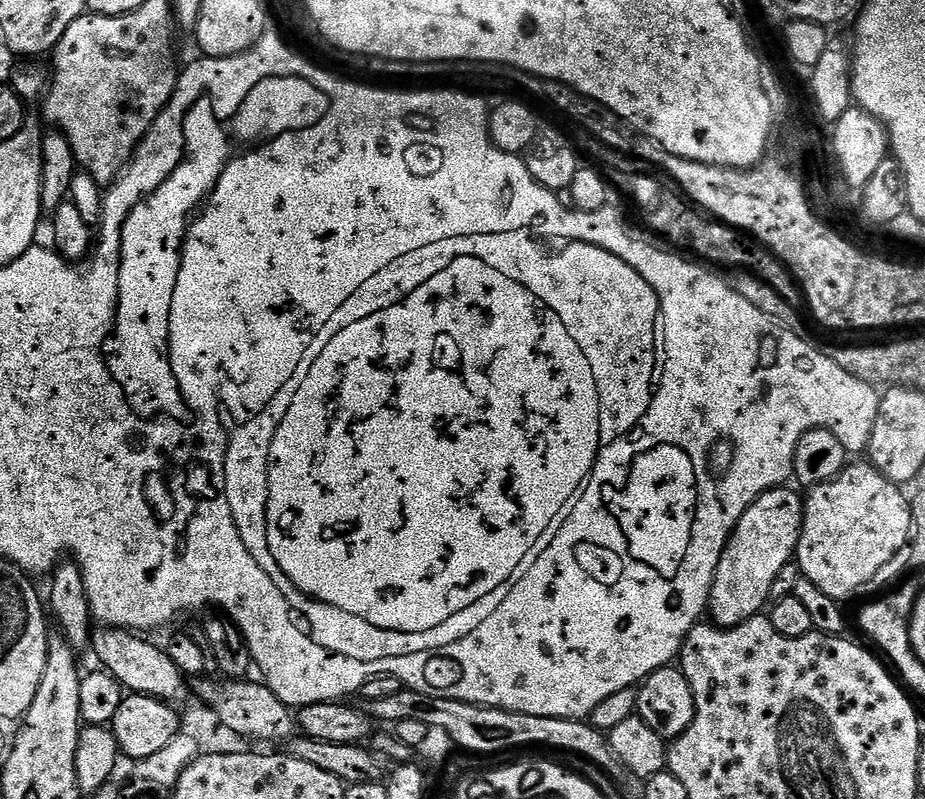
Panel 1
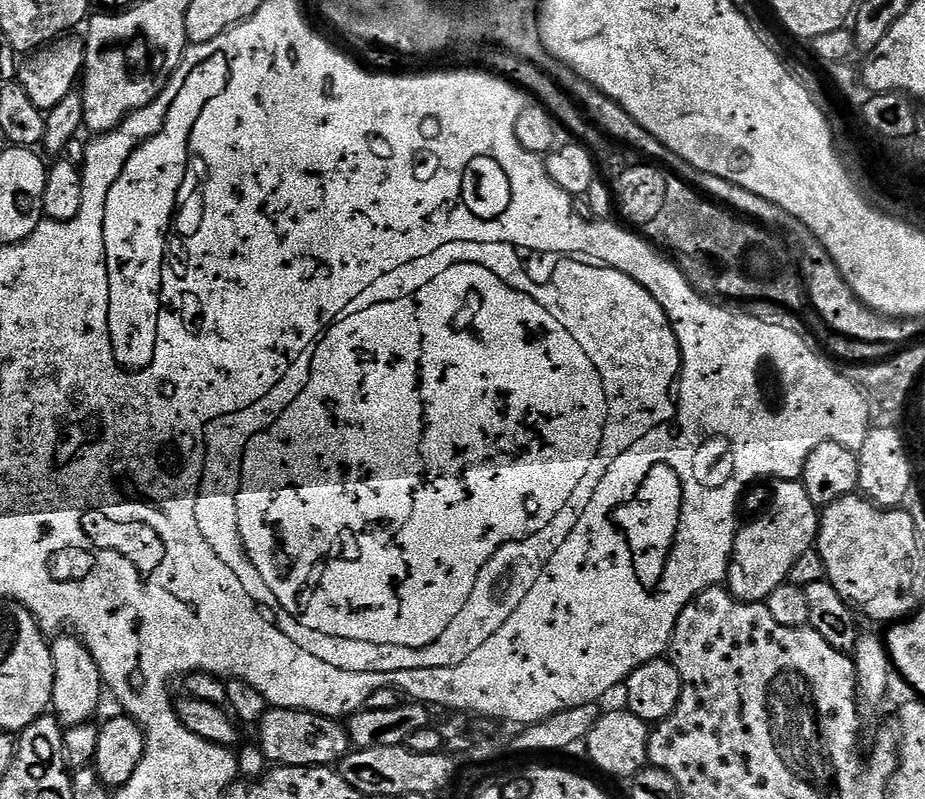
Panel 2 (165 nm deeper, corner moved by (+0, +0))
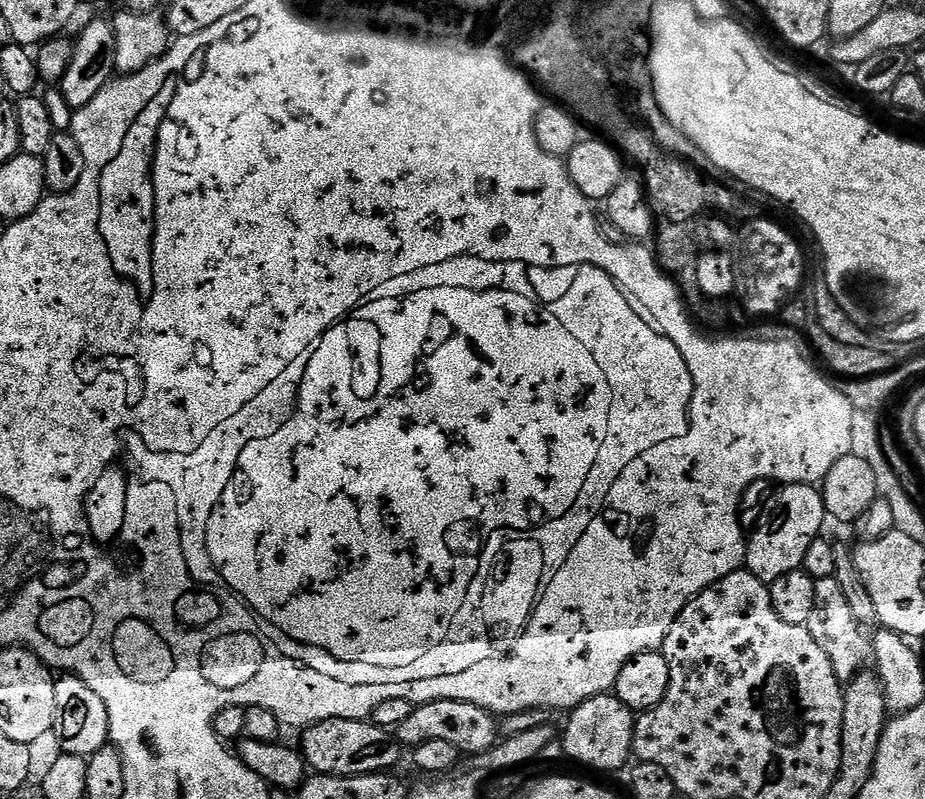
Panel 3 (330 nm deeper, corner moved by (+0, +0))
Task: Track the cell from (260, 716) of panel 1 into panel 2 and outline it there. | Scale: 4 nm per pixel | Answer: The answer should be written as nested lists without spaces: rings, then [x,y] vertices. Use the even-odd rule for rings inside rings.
[[[269,707],[258,725],[258,743],[264,757],[286,768],[327,768],[339,765],[350,751],[348,729],[339,719],[304,712],[300,708]]]

